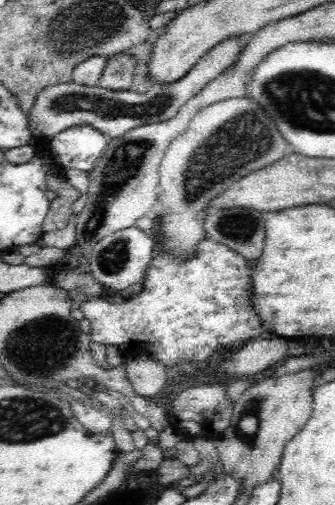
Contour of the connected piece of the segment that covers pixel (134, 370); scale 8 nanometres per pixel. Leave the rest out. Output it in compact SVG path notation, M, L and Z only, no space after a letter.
M139 355L126 360L127 377L137 396L157 398L167 385L167 368L163 363Z

